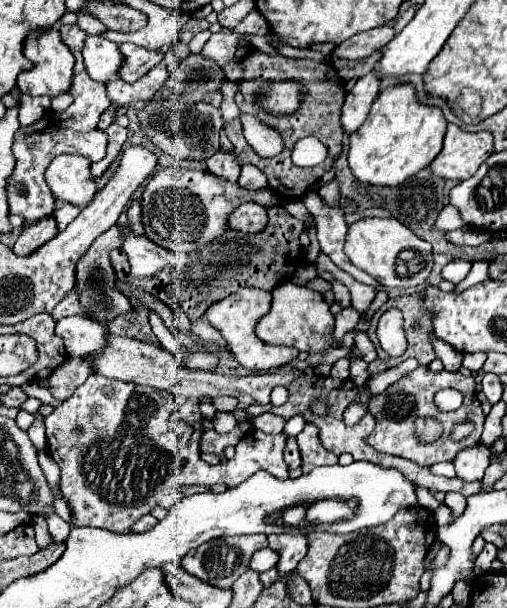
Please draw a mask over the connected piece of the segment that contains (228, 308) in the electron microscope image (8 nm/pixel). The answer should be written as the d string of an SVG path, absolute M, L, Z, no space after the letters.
M242 288L236 294L230 294L226 300L220 300L218 304L212 304L206 312L206 320L220 330L220 334L224 336L224 340L228 342L228 348L232 350L234 358L248 370L254 372L266 372L272 368L280 368L290 364L292 360L296 360L299 351L296 348L286 348L286 346L270 346L266 342L262 342L256 336L256 324L258 320L270 312L270 300L272 294L270 292L262 292L258 288Z

